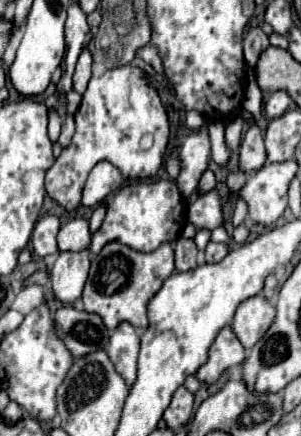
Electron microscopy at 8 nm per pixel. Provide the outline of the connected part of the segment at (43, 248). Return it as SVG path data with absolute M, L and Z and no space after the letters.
M45 215L37 221L35 229L33 229L33 235L31 235L31 243L33 243L33 251L39 255L39 257L45 257L45 255L51 255L51 253L57 253L57 233L59 233L59 219L53 217L53 215Z

